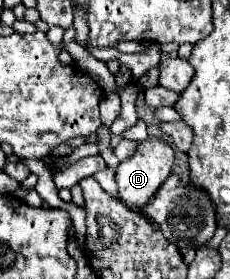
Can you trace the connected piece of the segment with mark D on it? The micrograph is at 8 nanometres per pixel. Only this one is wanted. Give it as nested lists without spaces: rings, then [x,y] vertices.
[[[155,137],[141,141],[137,147],[137,153],[117,167],[115,181],[117,181],[119,199],[125,201],[127,205],[143,209],[143,205],[147,205],[147,201],[151,201],[151,197],[155,197],[155,193],[159,191],[159,185],[163,185],[163,181],[167,181],[171,171],[173,171],[173,149],[169,147],[169,143],[155,139]]]

